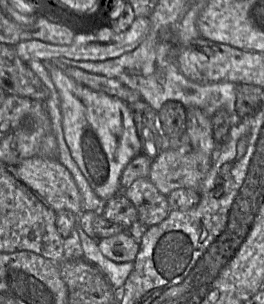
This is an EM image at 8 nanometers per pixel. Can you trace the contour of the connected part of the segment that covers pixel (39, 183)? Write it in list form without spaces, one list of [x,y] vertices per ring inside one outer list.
[[[36,155],[22,160],[16,169],[21,180],[55,212],[68,210],[77,217],[83,212],[82,197],[76,182],[58,159]]]

